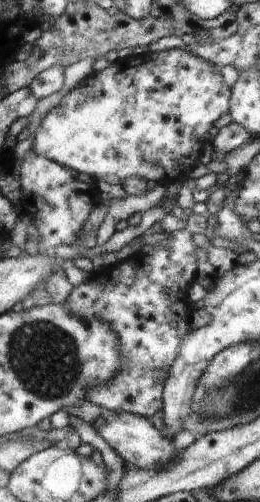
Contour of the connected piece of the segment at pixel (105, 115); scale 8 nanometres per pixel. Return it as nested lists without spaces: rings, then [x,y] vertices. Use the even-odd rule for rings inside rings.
[[[172,49],[167,52],[148,52],[144,55],[133,55],[125,60],[117,60],[107,66],[99,73],[92,73],[84,78],[82,84],[76,89],[70,91],[63,97],[59,105],[53,108],[49,114],[45,116],[39,127],[33,133],[34,146],[31,148],[36,154],[45,156],[52,162],[61,164],[71,171],[77,173],[88,174],[94,183],[102,181],[111,185],[122,185],[126,179],[136,177],[145,180],[147,184],[153,185],[171,185],[173,183],[183,184],[188,178],[192,170],[200,164],[200,158],[204,152],[207,141],[207,134],[213,128],[215,122],[222,116],[230,112],[230,95],[231,90],[224,82],[219,67],[210,61],[201,59],[200,57],[191,56],[189,51],[185,49]]]

